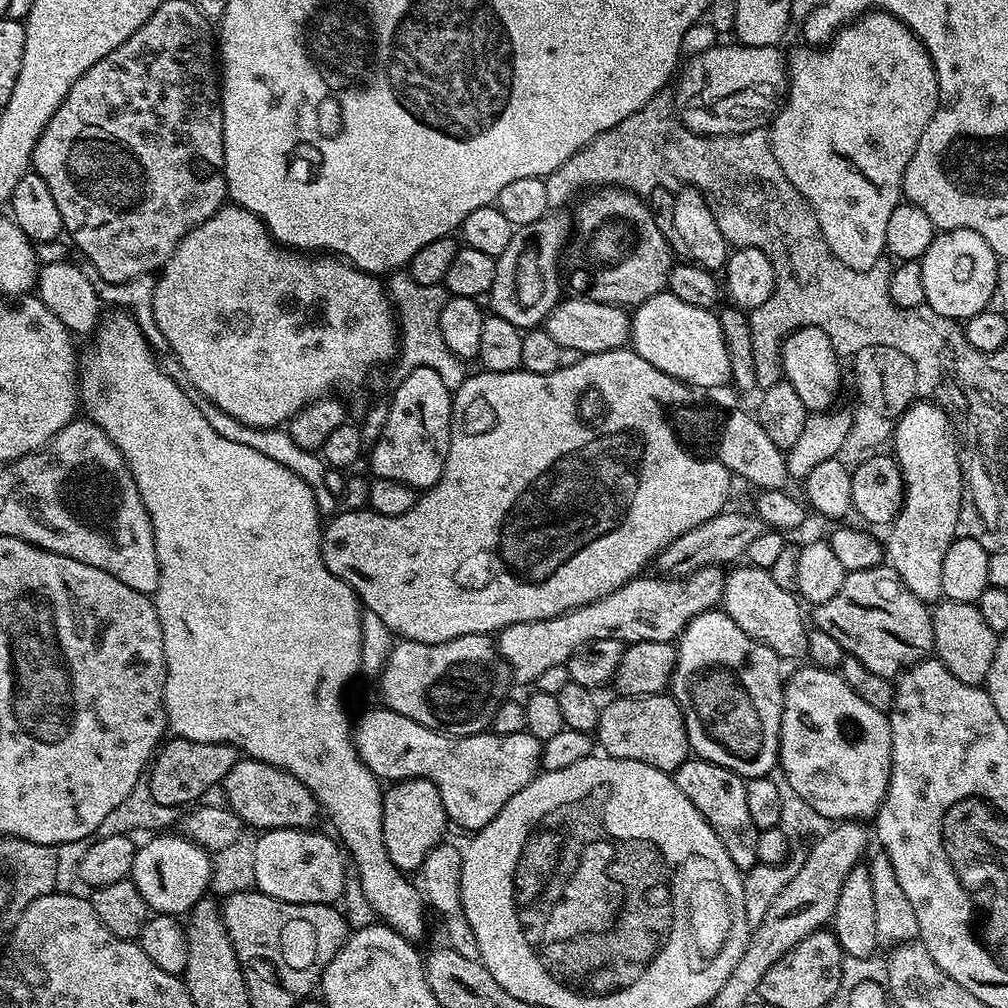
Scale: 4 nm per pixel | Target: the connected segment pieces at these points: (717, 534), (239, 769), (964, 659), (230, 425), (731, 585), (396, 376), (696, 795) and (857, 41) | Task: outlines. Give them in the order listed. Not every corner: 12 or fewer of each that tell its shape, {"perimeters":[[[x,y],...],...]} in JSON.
{"perimeters":[[[722,511],[656,555],[679,578],[735,565],[766,525],[751,511]],[[237,759],[222,791],[241,825],[311,829],[316,795],[294,774]],[[975,604],[931,609],[934,656],[958,682],[983,685],[998,633]],[[214,402],[198,410],[234,442],[254,446],[310,486],[321,513],[338,508],[326,465],[283,428],[247,428]],[[733,567],[723,611],[785,661],[808,651],[801,601],[769,569]],[[407,271],[386,291],[400,339],[392,382],[430,369],[448,391],[468,375],[442,337],[450,295]],[[690,758],[678,790],[706,818],[737,872],[758,858],[762,829],[746,803],[746,780]],[[873,10],[786,60],[770,139],[850,270],[881,263],[940,105]]]}

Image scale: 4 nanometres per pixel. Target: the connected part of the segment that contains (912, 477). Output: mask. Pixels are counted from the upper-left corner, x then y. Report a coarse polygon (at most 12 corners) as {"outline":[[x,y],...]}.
{"outline":[[914,402],[890,444],[904,479],[886,560],[944,594],[964,475],[950,417]]}

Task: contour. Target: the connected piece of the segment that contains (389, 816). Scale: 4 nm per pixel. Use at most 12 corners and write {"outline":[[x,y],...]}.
{"outline":[[438,786],[384,792],[382,838],[405,874],[423,868],[450,821]]}

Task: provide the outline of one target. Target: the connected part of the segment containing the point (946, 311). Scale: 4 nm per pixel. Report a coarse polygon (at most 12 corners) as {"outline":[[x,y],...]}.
{"outline":[[974,230],[920,257],[927,307],[957,322],[997,295],[998,257]]}

